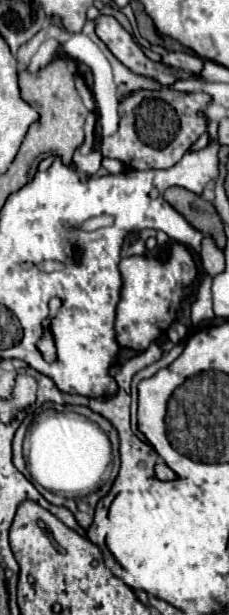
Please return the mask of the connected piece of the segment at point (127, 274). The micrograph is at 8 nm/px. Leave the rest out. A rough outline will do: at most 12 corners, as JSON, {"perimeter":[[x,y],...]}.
{"perimeter":[[184,245],[122,259],[120,347],[146,351],[178,317],[198,265]]}

